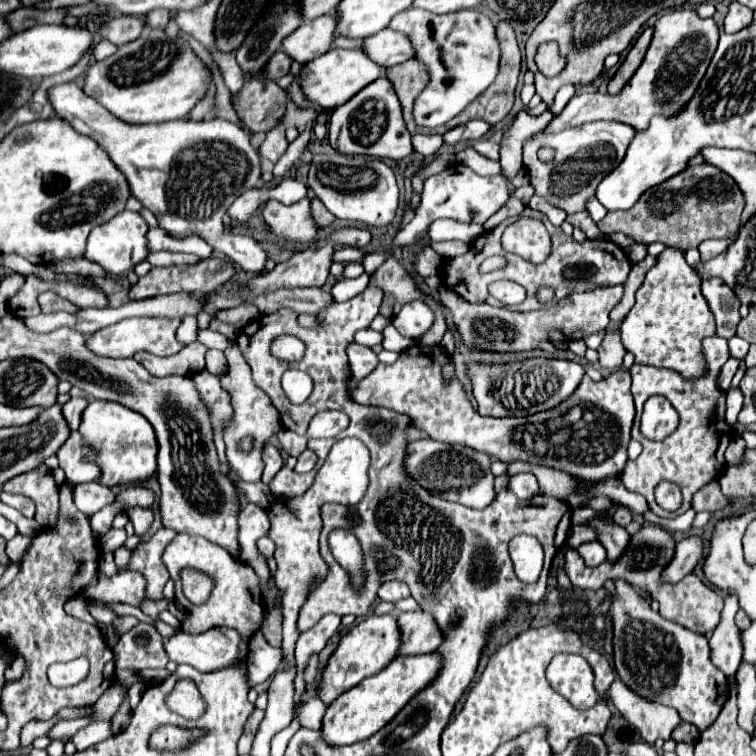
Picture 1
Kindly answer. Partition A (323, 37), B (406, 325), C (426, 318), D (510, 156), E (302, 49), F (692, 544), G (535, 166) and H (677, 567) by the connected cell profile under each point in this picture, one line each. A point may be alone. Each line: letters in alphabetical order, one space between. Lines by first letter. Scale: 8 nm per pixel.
A E
B C
D
F H
G

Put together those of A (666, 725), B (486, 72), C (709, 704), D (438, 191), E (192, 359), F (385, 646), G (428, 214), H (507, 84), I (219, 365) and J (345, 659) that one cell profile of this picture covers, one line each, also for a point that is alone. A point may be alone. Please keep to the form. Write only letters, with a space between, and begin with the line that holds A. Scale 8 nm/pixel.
A
B
C
D G
E
F J
H
I

